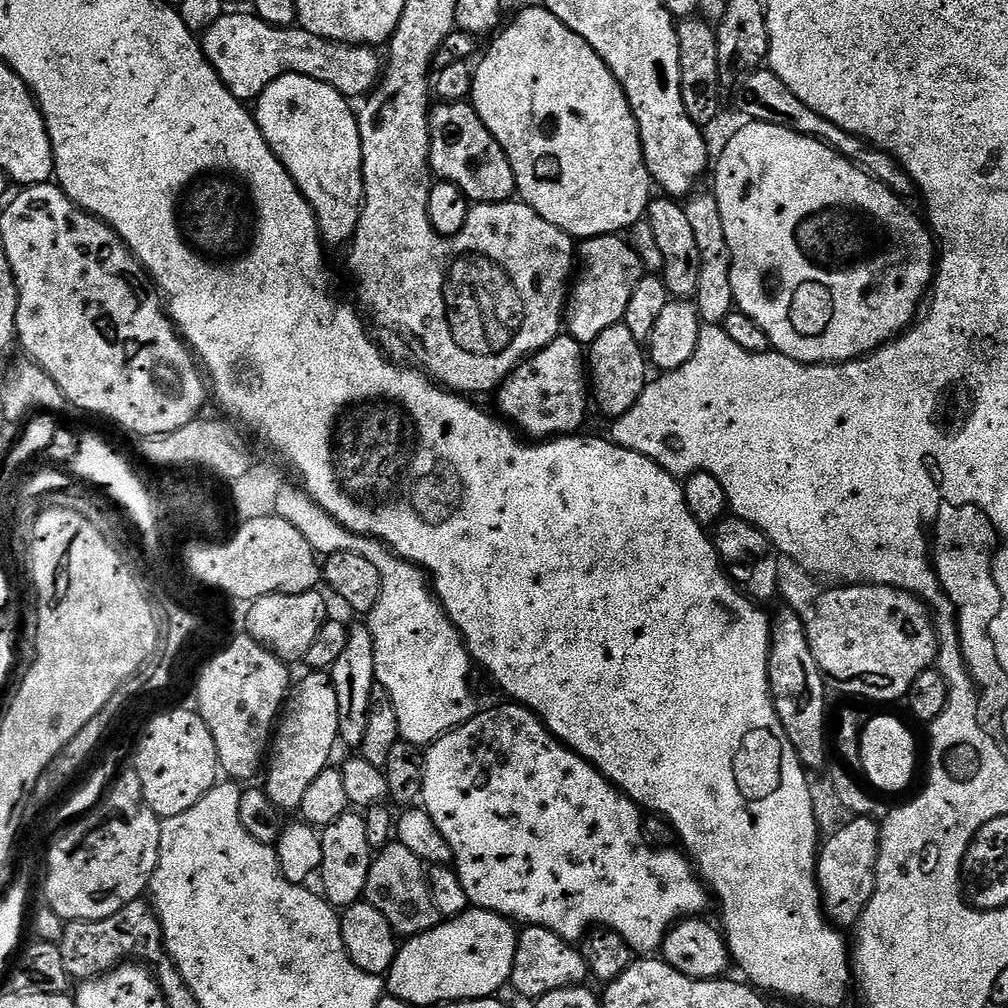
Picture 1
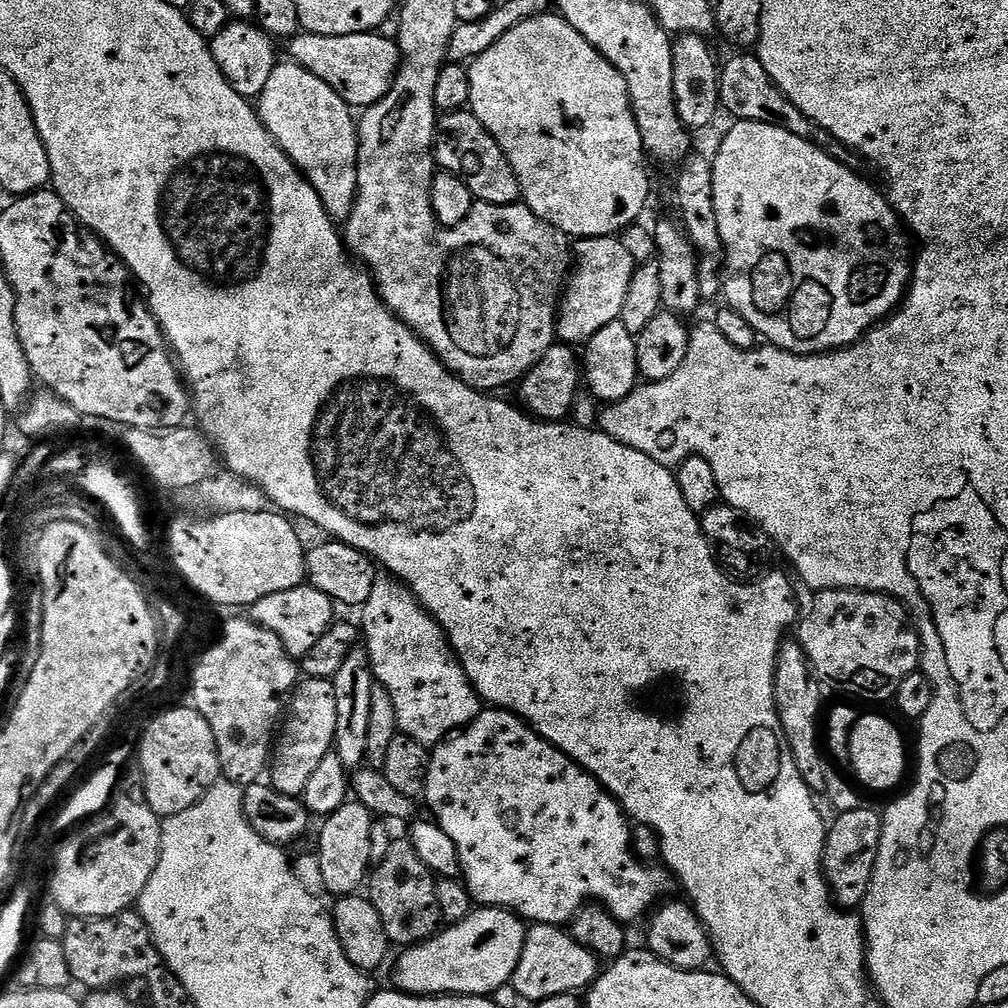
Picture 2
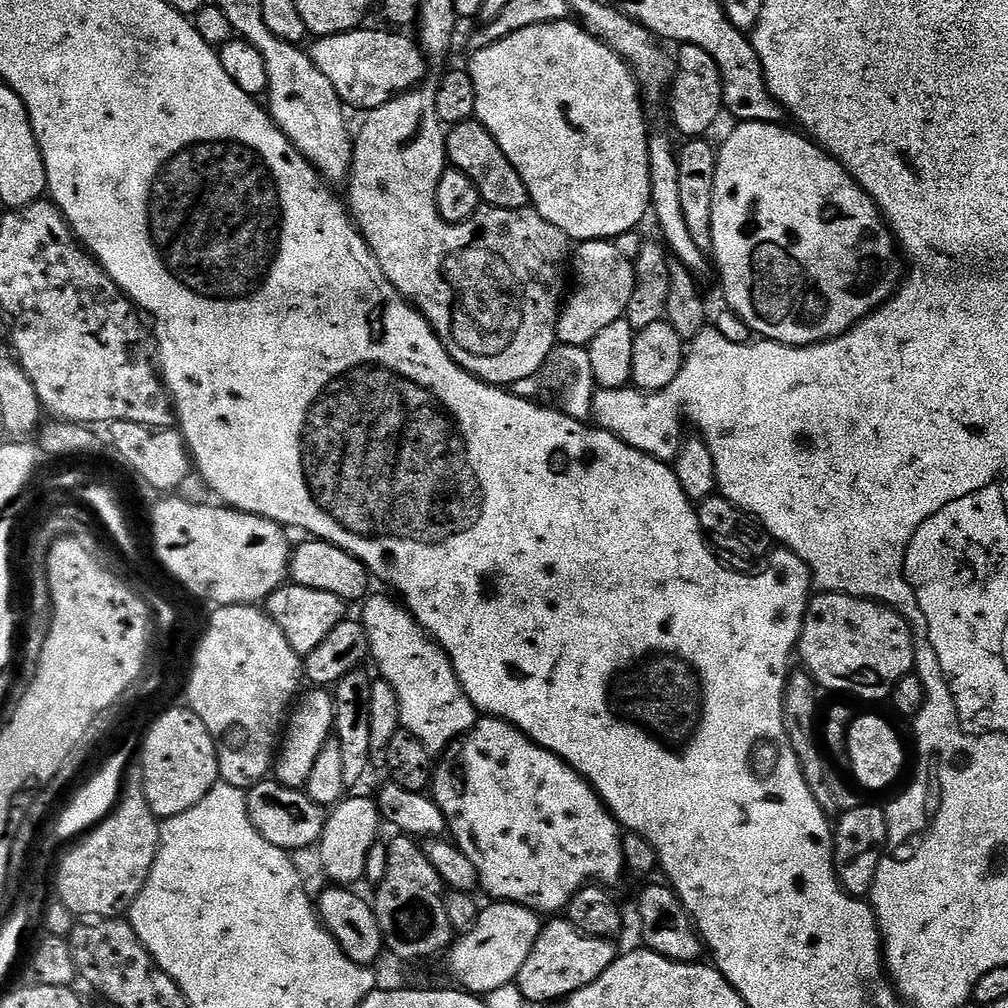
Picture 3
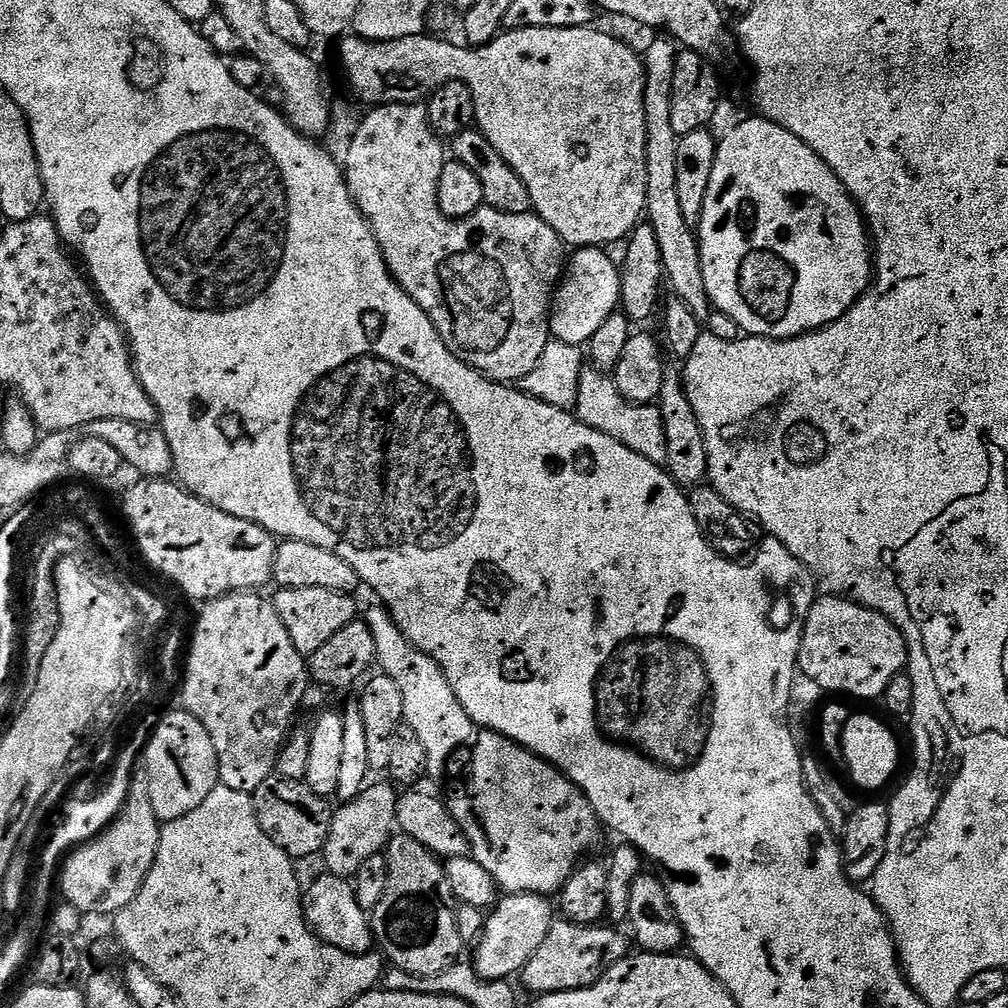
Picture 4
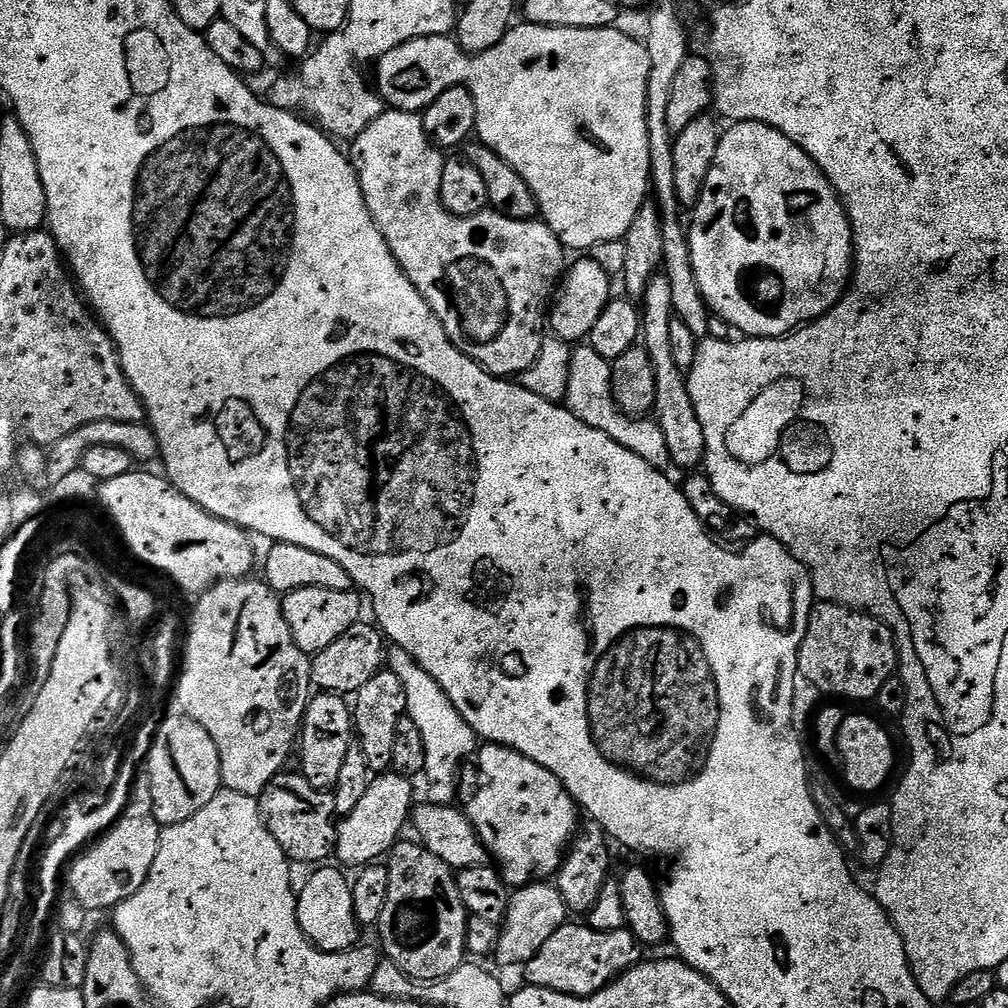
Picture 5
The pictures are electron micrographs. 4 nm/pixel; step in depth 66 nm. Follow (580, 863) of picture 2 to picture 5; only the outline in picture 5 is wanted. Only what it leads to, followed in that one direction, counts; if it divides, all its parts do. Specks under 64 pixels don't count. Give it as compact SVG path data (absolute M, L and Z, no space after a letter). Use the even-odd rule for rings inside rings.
M487 742L477 747L470 763L463 769L462 779L458 784L458 800L466 818L474 826L485 853L491 859L492 856L496 859L495 867L504 877L505 884L513 889L555 877L560 870L564 853L578 831L580 816L582 817L576 799L568 793L558 777L546 770L546 766L538 766L538 762L526 758L518 750Z

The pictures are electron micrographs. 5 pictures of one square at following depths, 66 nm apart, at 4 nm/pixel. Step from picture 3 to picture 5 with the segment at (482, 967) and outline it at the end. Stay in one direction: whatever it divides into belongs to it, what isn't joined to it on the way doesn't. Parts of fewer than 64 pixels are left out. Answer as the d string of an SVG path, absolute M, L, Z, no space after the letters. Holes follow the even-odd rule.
M533 882L515 889L508 902L504 923L498 928L494 945L495 959L500 959L504 964L527 964L530 958L534 958L534 954L538 954L538 950L546 943L546 938L550 938L554 930L569 923L569 920L568 907L562 902L562 894L556 887L544 882Z

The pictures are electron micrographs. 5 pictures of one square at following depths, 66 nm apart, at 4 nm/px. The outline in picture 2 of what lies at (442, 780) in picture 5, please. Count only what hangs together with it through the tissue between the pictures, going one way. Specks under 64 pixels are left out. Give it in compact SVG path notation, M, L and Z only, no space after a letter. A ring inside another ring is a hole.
M377 575L374 594L370 594L359 616L362 640L366 645L368 660L372 663L375 683L382 685L390 694L394 702L396 726L403 735L414 738L419 744L435 746L449 739L457 730L463 729L464 725L482 711L482 701L472 689L466 670L456 657L456 651L448 643L448 636L442 626L417 602L415 594L395 576Z

